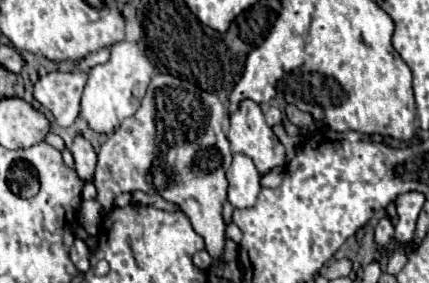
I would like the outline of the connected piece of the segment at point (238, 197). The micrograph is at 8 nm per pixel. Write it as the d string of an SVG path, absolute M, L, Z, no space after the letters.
M234 155L230 169L226 171L228 179L228 201L234 209L246 209L256 203L256 197L262 189L260 173L246 155Z

